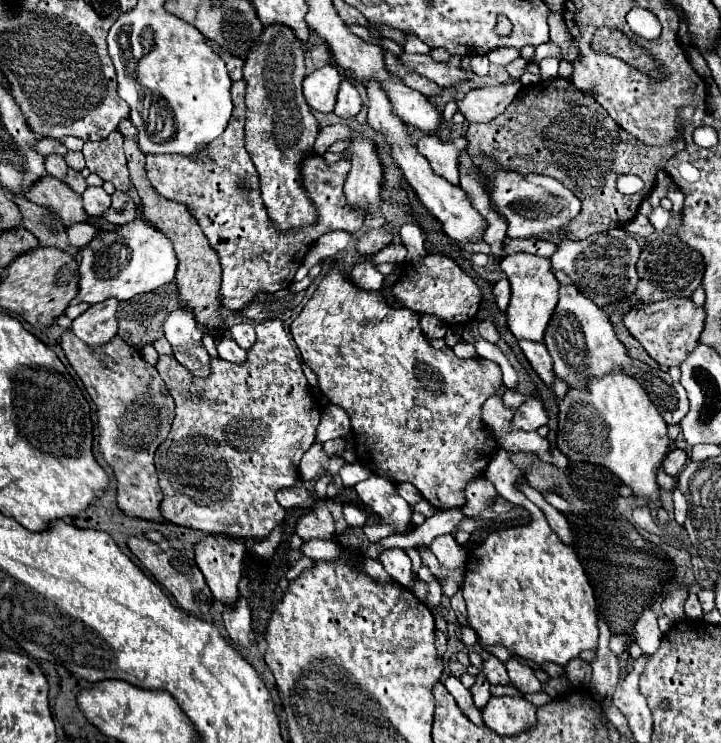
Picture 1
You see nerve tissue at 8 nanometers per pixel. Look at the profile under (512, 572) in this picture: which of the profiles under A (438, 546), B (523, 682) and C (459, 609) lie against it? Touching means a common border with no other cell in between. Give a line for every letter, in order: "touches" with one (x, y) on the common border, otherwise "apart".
A: touches (466, 558)
B: touches (523, 660)
C: touches (465, 606)

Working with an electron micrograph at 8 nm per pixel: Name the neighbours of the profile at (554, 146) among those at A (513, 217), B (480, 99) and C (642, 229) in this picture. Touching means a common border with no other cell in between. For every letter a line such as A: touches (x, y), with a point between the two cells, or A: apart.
A: touches (557, 181)
B: touches (500, 113)
C: touches (630, 221)

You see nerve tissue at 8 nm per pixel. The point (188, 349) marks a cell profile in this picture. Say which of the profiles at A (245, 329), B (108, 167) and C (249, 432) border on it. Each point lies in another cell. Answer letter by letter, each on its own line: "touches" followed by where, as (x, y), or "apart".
A: apart
B: apart
C: touches (192, 373)

